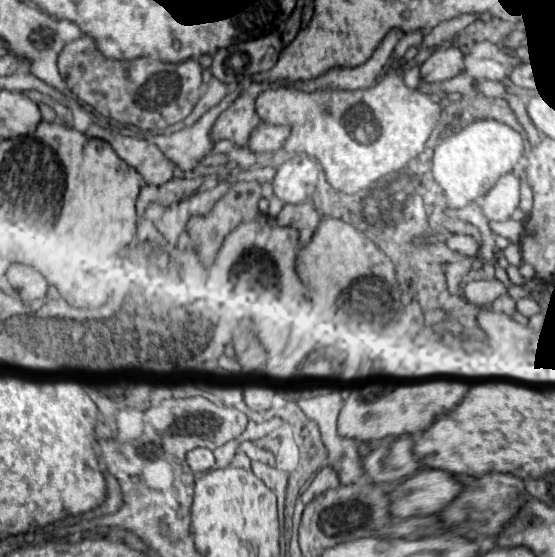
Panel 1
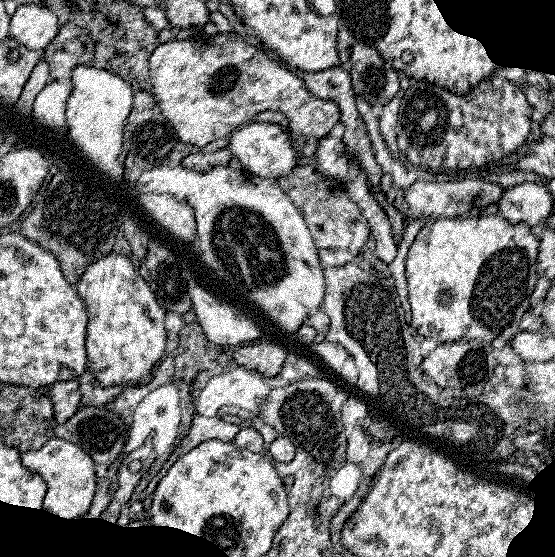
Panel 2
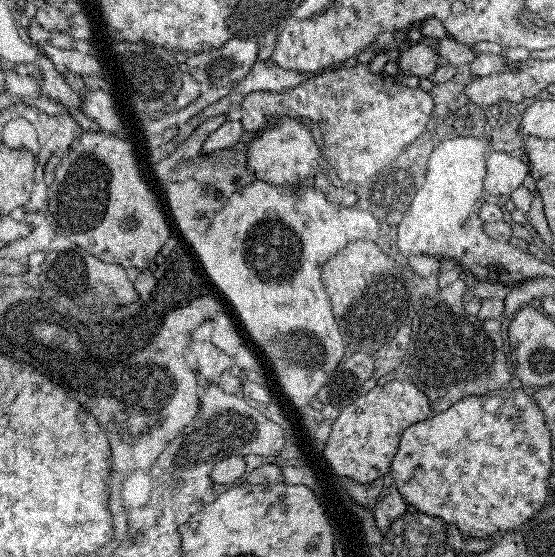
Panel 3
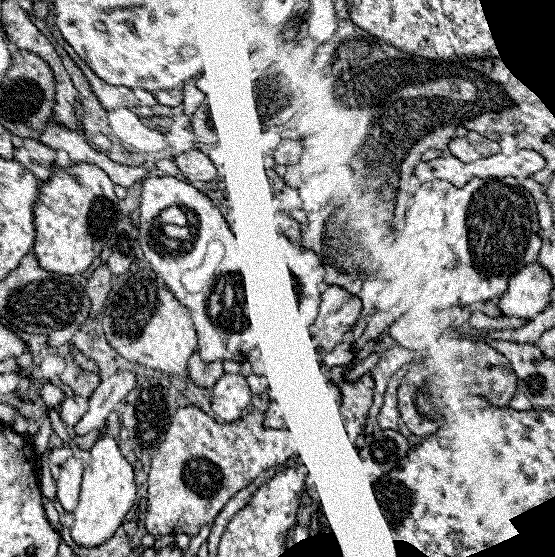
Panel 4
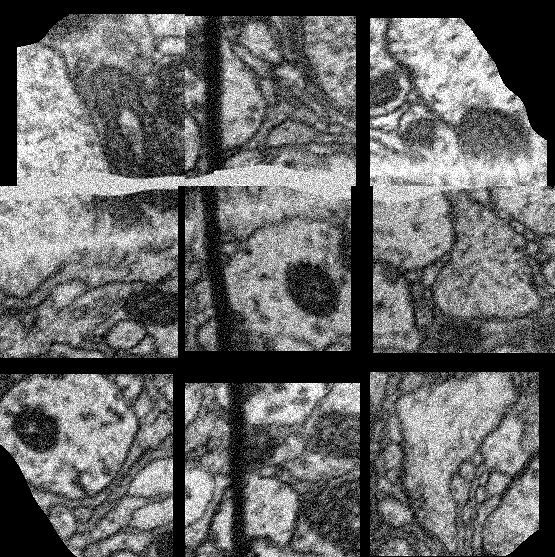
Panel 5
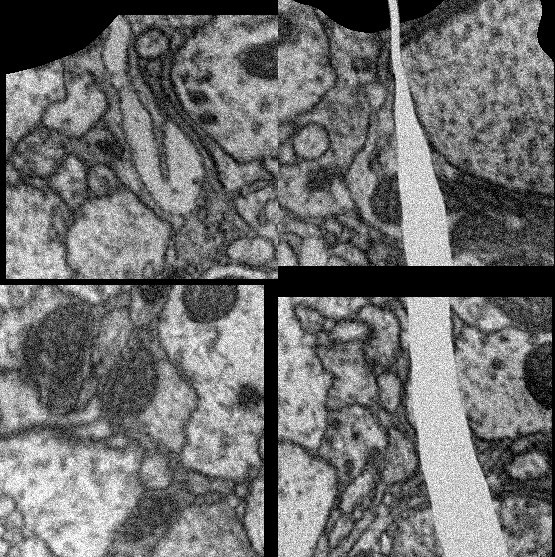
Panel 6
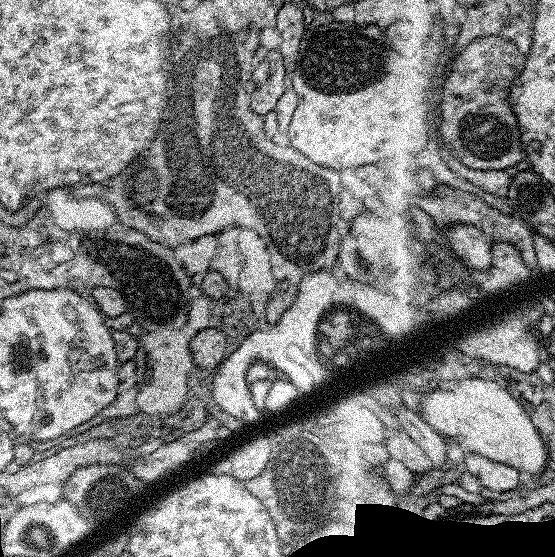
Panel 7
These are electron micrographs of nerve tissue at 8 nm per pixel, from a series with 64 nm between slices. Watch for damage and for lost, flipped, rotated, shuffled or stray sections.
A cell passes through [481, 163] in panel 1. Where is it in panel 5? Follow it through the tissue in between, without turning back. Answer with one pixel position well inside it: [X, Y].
[440, 429]

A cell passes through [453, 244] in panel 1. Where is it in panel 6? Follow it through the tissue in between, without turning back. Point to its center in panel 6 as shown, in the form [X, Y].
[0, 506]

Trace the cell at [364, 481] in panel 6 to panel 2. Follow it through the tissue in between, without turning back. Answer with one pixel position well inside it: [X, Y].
[331, 161]

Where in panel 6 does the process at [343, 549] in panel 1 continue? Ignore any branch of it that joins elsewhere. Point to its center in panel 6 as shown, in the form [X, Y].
[86, 100]

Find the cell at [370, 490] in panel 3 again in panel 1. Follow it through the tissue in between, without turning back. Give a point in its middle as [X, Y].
[387, 458]

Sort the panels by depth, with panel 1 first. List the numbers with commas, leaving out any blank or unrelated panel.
1, 4, 7, 2, 3, 5, 6

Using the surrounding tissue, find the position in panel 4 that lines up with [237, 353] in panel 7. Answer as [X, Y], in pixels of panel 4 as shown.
[199, 193]

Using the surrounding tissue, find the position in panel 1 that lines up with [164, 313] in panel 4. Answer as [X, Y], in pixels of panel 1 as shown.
[336, 290]

